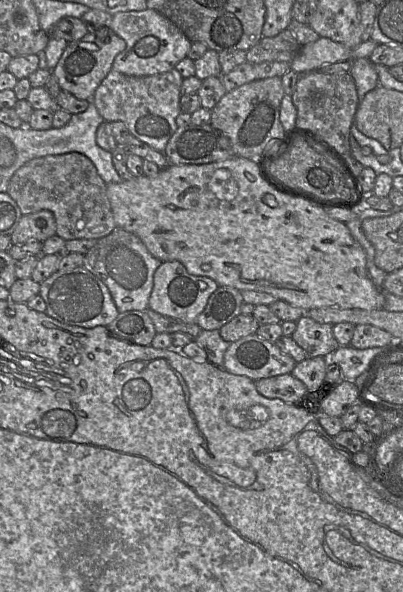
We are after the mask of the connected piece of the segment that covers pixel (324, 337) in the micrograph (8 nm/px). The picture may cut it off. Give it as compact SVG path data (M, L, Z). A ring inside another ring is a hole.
M303 315L296 322L292 339L305 351L308 357L326 357L340 346L333 335L331 324L321 324Z

